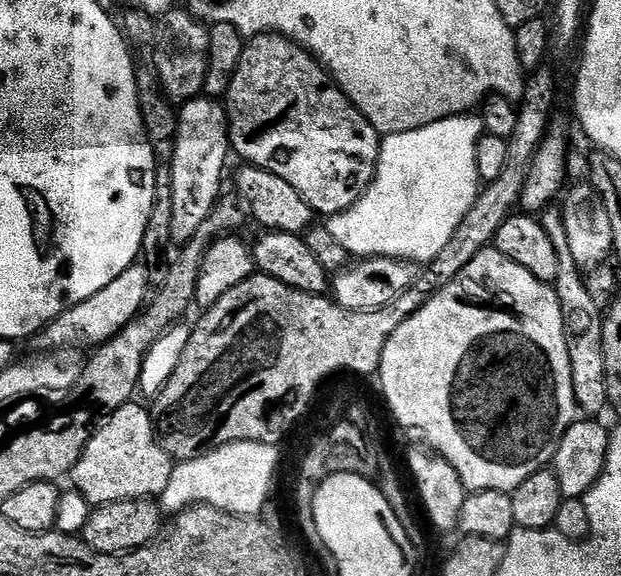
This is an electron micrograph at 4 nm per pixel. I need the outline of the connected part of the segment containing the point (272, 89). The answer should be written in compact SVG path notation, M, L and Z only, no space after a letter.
M277 33L253 36L240 57L232 85L226 90L224 106L230 119L233 154L249 166L276 173L276 177L288 181L308 201L315 216L329 217L347 211L370 188L378 168L378 130L331 80L329 71L299 43Z

